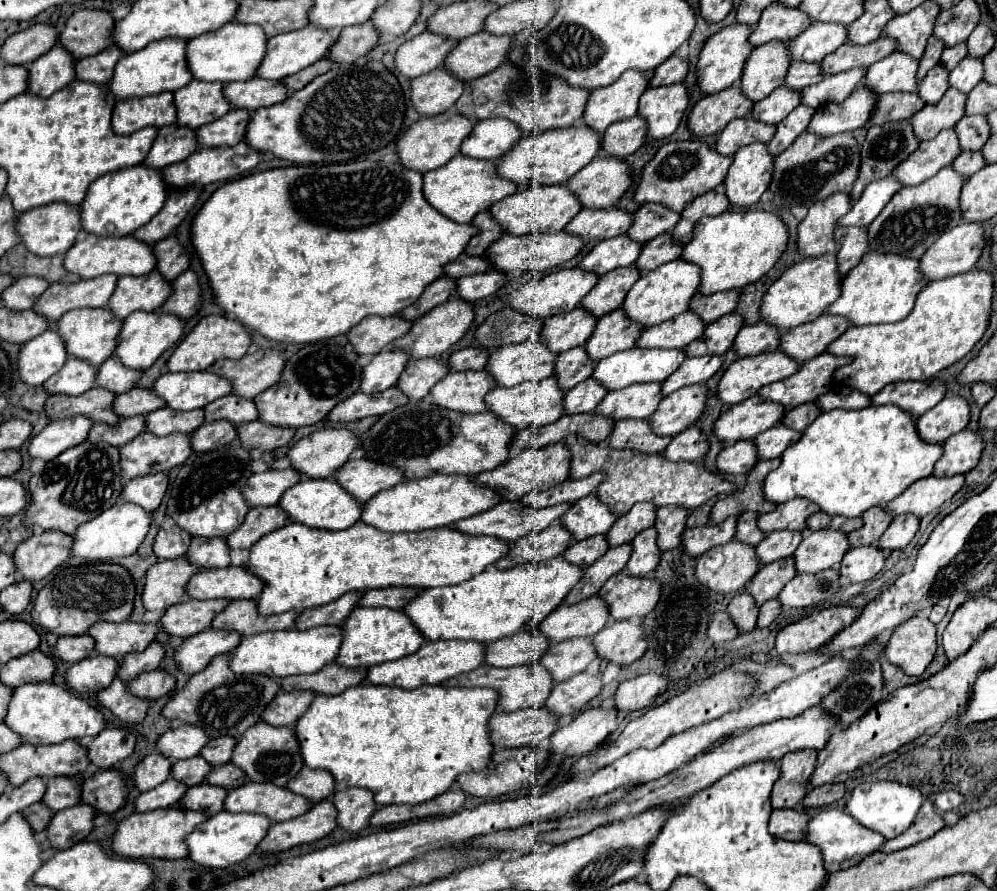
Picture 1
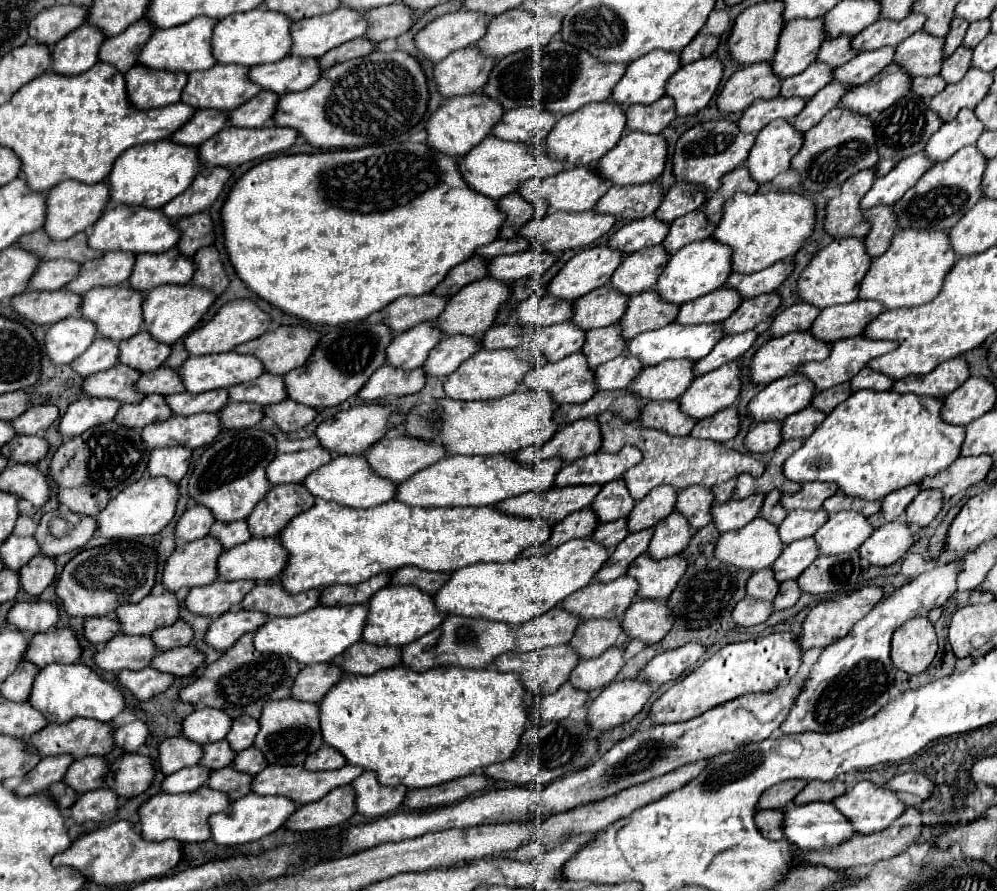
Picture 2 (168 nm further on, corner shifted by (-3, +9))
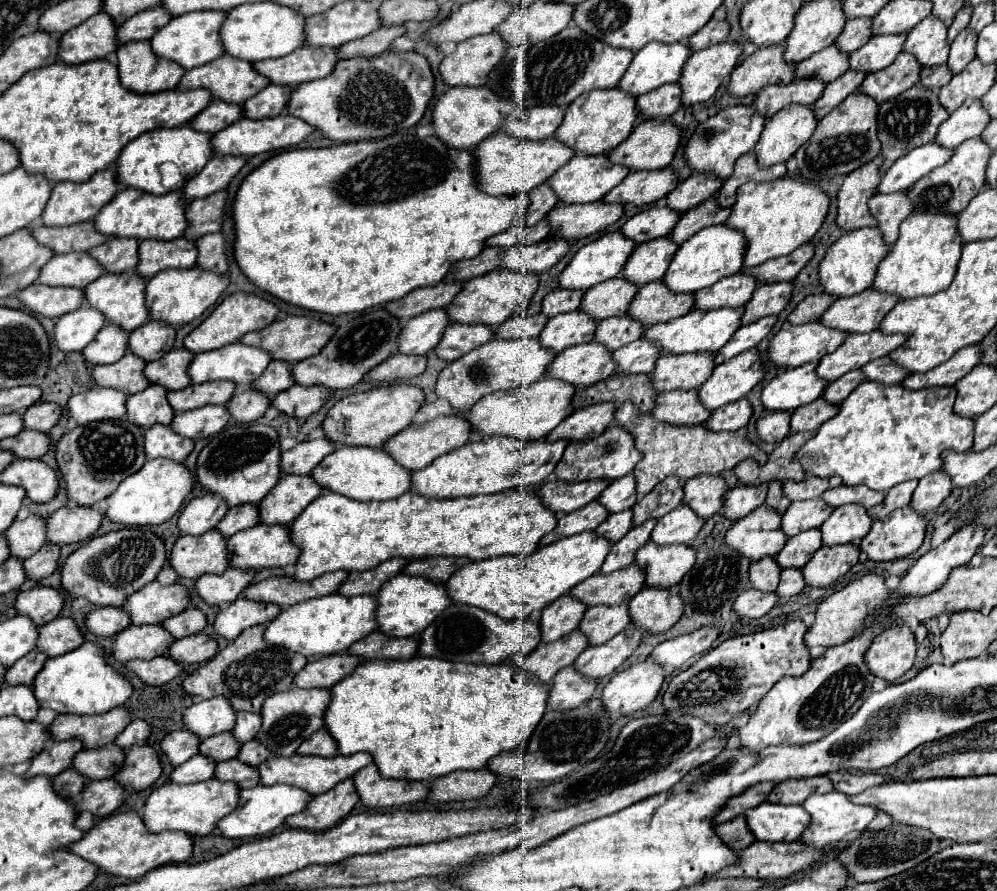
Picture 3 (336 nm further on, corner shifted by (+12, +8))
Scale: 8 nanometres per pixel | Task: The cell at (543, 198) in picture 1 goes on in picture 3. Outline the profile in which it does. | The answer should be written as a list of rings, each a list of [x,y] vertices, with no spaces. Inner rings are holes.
[[[576,153],[564,167],[560,167],[560,171],[556,171],[556,175],[552,175],[548,185],[562,199],[562,203],[590,203],[590,201],[602,199],[628,173],[630,173],[628,167],[614,165],[606,153],[600,153],[600,155],[578,155]]]

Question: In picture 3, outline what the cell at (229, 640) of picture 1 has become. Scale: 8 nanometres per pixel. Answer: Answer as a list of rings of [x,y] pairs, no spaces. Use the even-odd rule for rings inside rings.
[[[238,597],[234,603],[224,607],[214,621],[214,629],[218,635],[226,637],[228,641],[234,641],[244,629],[270,623],[280,613],[280,605],[272,603],[258,603],[244,597]]]

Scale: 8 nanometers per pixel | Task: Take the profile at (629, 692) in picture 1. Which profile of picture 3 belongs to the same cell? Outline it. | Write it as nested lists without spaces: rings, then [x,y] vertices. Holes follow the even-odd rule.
[[[702,627],[702,629],[696,629],[694,633],[686,633],[676,639],[664,641],[652,651],[650,661],[660,663],[662,667],[668,667],[668,669],[678,669],[694,655],[702,655],[710,651],[718,635],[720,631],[716,627]]]

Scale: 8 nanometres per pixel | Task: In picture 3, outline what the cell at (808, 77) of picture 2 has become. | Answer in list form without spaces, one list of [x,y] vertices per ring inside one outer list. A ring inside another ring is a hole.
[[[826,47],[822,51],[818,51],[816,55],[804,59],[802,63],[798,63],[798,69],[796,69],[796,79],[806,79],[806,77],[820,77],[824,79],[826,83],[838,79],[840,75],[844,75],[850,65],[848,65],[848,59],[850,59],[850,53],[842,51],[840,47]]]

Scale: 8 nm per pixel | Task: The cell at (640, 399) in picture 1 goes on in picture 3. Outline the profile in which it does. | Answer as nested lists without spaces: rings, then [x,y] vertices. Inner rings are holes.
[[[714,351],[696,353],[662,353],[652,373],[652,383],[658,393],[674,389],[698,389],[714,371]]]

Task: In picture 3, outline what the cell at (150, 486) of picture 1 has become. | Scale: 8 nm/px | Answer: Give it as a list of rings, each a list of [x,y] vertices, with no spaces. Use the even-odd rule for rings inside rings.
[[[156,423],[146,429],[144,447],[146,447],[148,459],[166,457],[166,459],[184,461],[190,455],[190,451],[194,449],[194,441],[174,433],[172,427],[168,427],[168,425]]]

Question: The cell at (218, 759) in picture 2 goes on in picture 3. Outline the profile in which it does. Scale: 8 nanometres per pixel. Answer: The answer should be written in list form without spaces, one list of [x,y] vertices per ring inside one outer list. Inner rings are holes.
[[[224,731],[220,735],[212,735],[202,741],[200,753],[206,757],[212,757],[214,761],[228,761],[238,755],[242,743],[236,741],[232,731]]]

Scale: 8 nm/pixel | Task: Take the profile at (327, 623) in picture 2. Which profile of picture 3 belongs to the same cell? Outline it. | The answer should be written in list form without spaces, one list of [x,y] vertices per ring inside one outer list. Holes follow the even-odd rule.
[[[340,593],[314,597],[304,603],[296,603],[284,609],[264,633],[264,639],[272,645],[288,647],[290,651],[302,653],[308,659],[326,657],[332,653],[346,651],[352,643],[364,639],[372,631],[376,631],[376,595],[356,595],[346,597]]]

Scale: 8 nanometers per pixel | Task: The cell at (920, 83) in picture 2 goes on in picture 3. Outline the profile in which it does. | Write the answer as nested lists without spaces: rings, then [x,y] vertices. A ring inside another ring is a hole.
[[[940,65],[940,67],[924,67],[922,69],[922,79],[920,83],[924,87],[942,87],[952,79],[952,71],[948,69],[948,65]]]

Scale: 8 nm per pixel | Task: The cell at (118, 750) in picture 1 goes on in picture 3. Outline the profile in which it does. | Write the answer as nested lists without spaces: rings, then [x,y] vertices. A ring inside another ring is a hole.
[[[134,719],[118,737],[116,737],[116,745],[124,747],[124,749],[130,749],[132,745],[140,745],[144,743],[152,733],[152,727],[150,723],[142,721],[142,719]]]

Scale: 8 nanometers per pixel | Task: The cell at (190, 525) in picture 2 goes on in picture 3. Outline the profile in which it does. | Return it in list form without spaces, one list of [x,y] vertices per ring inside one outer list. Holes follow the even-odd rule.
[[[204,493],[194,497],[182,511],[178,527],[182,535],[202,535],[212,531],[228,513],[226,501],[216,493]]]

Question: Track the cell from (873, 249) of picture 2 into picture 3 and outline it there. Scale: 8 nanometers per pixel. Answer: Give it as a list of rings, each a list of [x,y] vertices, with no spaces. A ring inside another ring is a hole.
[[[908,191],[880,193],[870,199],[870,211],[878,219],[878,227],[888,245],[896,243],[900,235],[900,223],[912,213],[914,205],[908,199]]]

